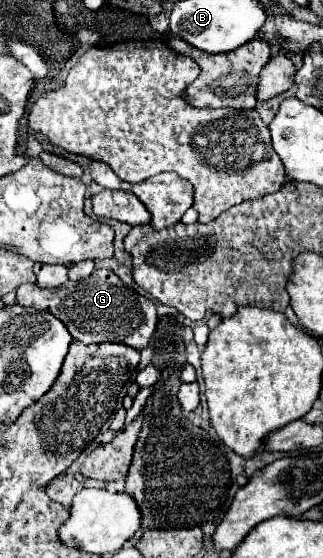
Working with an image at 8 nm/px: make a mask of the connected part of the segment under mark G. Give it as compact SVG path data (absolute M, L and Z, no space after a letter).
M95 269L91 277L83 281L67 281L67 287L41 289L39 285L21 285L17 291L17 303L31 309L53 313L65 323L71 337L83 343L123 343L137 351L145 349L157 323L157 311L151 299L139 295L127 287L111 269Z

